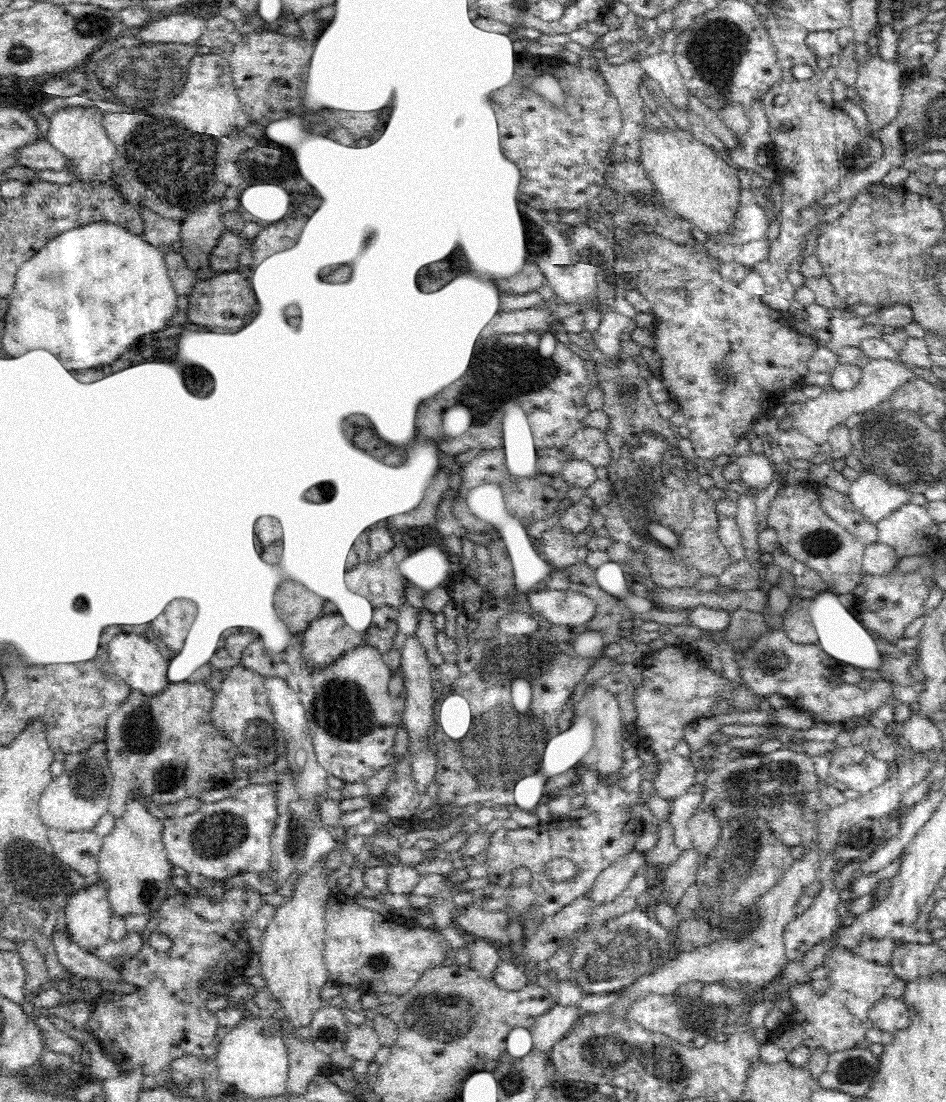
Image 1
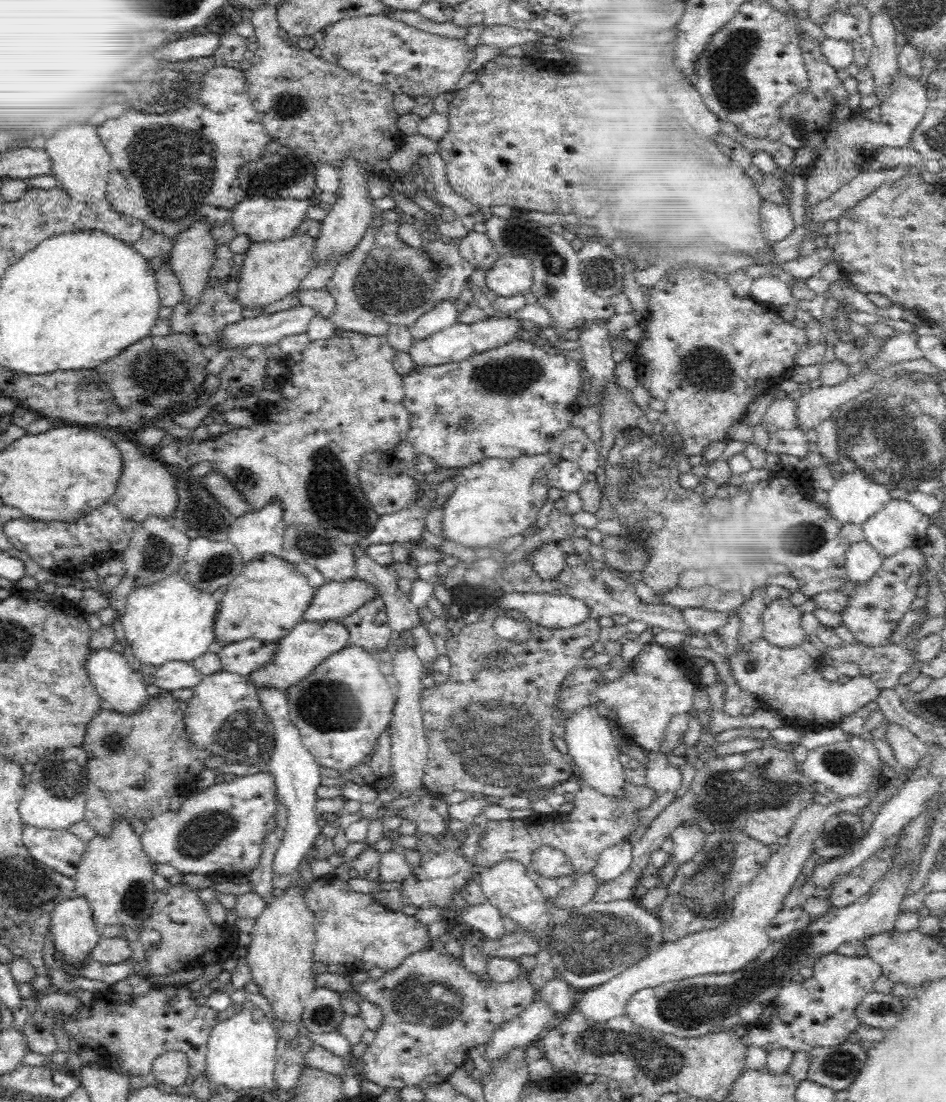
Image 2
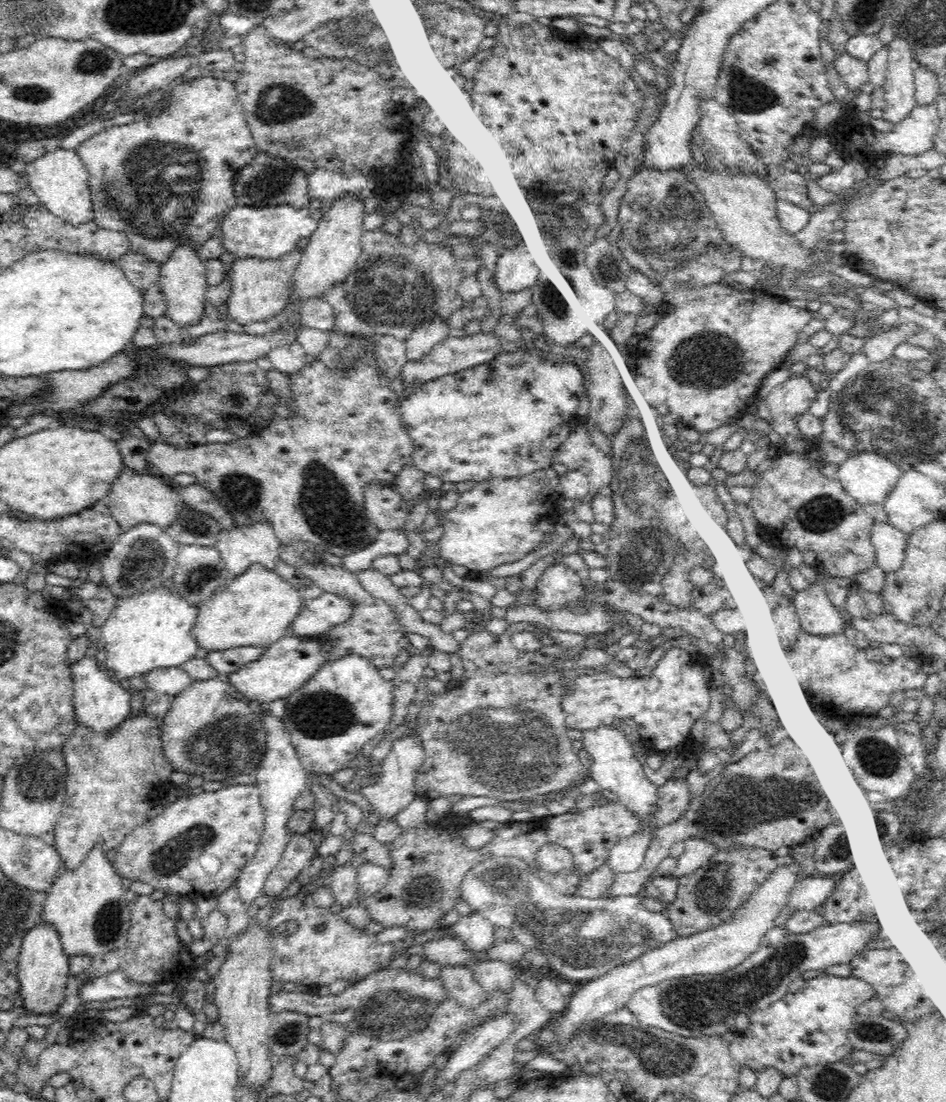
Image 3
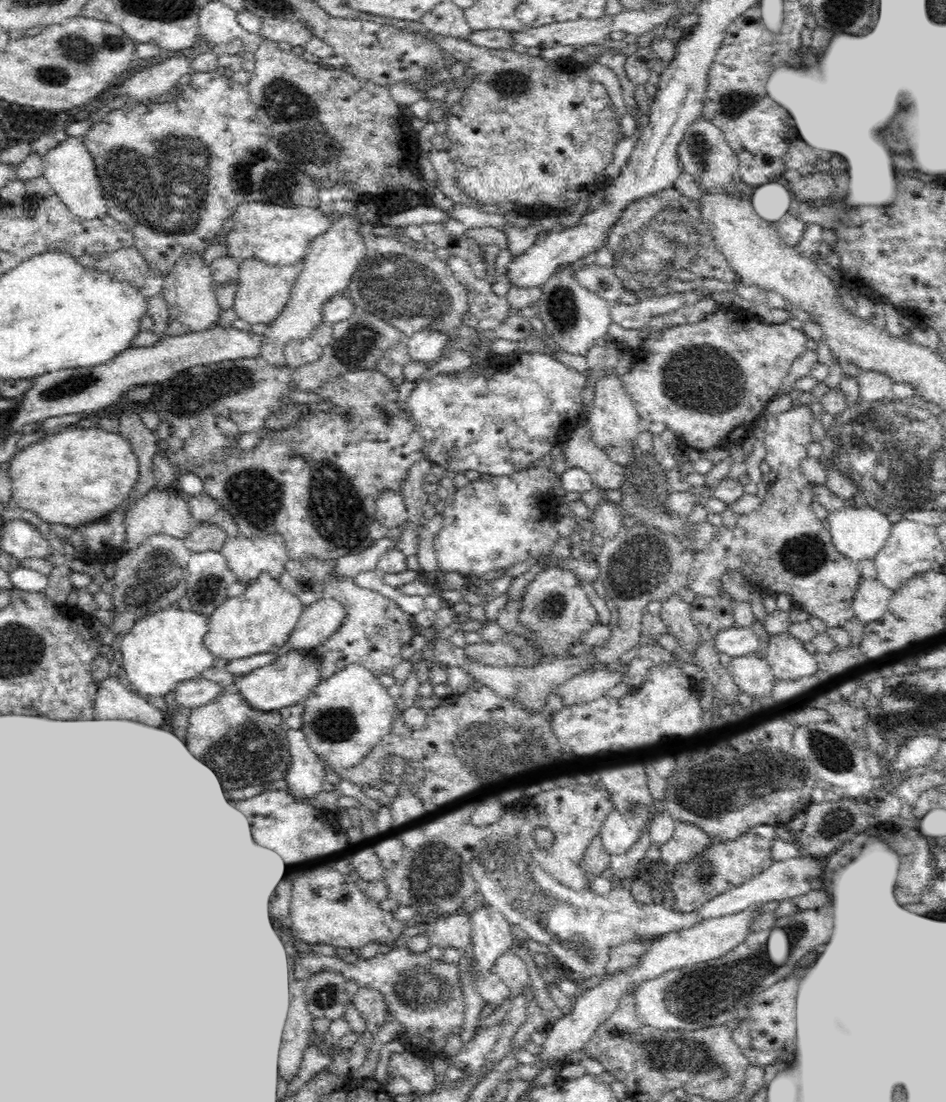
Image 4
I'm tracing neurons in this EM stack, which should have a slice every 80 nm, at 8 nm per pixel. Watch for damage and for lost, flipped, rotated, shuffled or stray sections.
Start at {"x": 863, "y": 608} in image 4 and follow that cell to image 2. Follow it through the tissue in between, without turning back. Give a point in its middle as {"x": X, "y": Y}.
{"x": 862, "y": 562}

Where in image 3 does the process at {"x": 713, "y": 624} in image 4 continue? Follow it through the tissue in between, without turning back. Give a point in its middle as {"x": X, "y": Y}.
{"x": 718, "y": 594}

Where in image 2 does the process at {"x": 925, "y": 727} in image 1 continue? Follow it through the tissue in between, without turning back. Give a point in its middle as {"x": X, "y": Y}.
{"x": 909, "y": 751}

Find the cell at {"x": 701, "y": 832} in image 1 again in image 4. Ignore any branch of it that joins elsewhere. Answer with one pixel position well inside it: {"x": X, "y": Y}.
{"x": 687, "y": 841}

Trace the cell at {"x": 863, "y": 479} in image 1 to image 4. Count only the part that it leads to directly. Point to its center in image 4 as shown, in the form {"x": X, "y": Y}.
{"x": 859, "y": 534}

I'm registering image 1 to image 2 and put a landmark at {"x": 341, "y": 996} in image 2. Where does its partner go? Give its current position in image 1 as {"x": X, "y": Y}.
{"x": 352, "y": 1014}

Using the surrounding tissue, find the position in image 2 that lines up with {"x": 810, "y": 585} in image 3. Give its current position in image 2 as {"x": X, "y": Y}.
{"x": 778, "y": 605}

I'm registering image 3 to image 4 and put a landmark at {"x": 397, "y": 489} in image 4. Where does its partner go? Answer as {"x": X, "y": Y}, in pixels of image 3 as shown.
{"x": 393, "y": 496}

